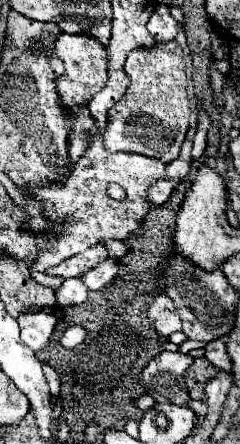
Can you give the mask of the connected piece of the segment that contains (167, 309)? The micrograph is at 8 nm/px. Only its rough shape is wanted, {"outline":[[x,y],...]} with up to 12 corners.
{"outline":[[166,294],[154,298],[148,310],[160,336],[182,328],[172,300]]}

